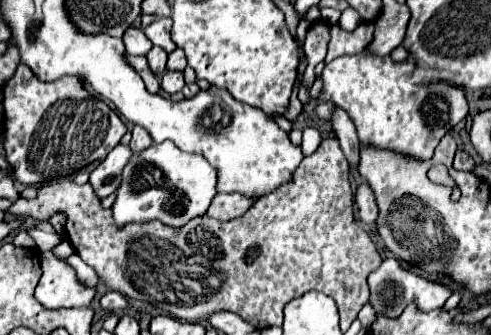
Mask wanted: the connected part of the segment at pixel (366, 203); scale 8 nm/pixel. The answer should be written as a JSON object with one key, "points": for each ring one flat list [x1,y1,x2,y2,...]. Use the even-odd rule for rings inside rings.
{"points":[[363,182,359,188,357,188,357,194,355,194,355,202,357,202,357,208,359,208,359,218,365,222,365,224,373,224,379,216,379,208,377,208,377,200,375,200,375,194,371,190,371,186,367,182]]}

